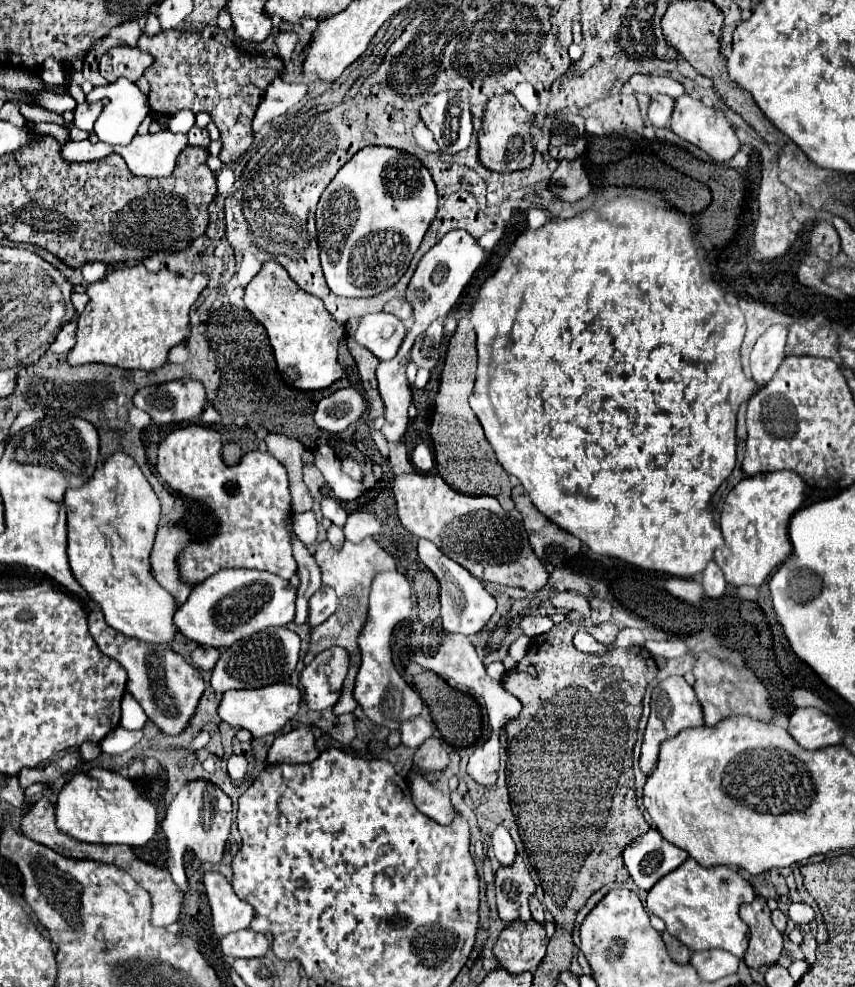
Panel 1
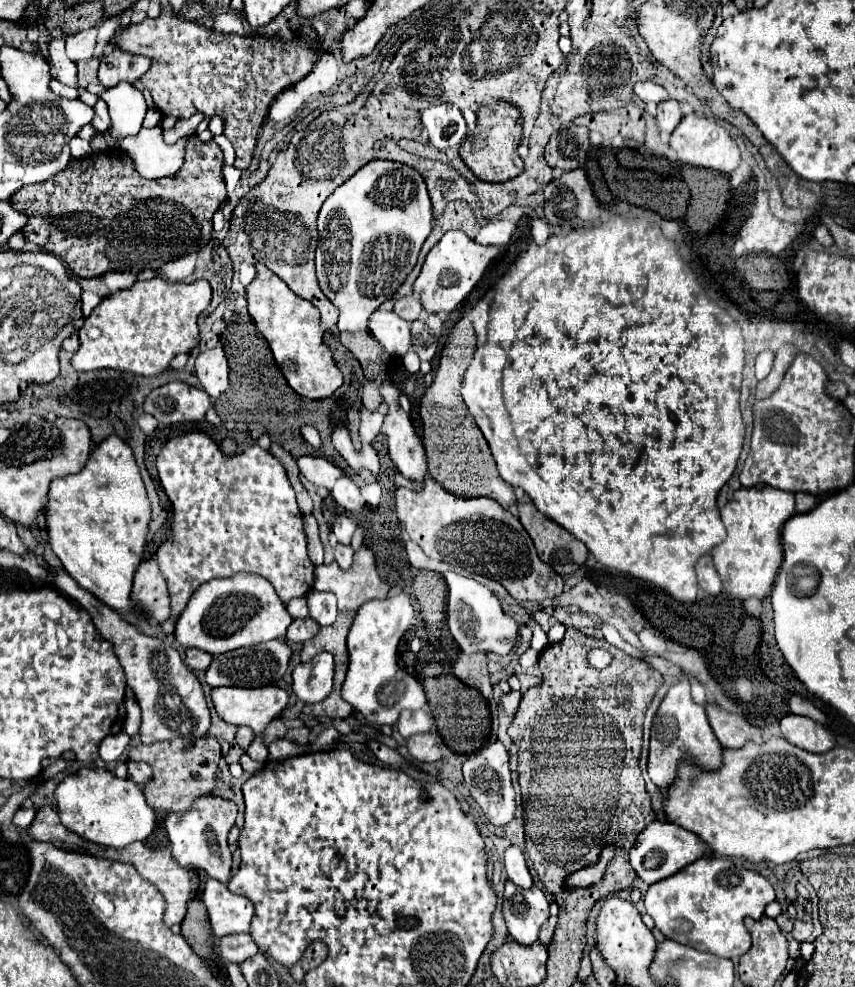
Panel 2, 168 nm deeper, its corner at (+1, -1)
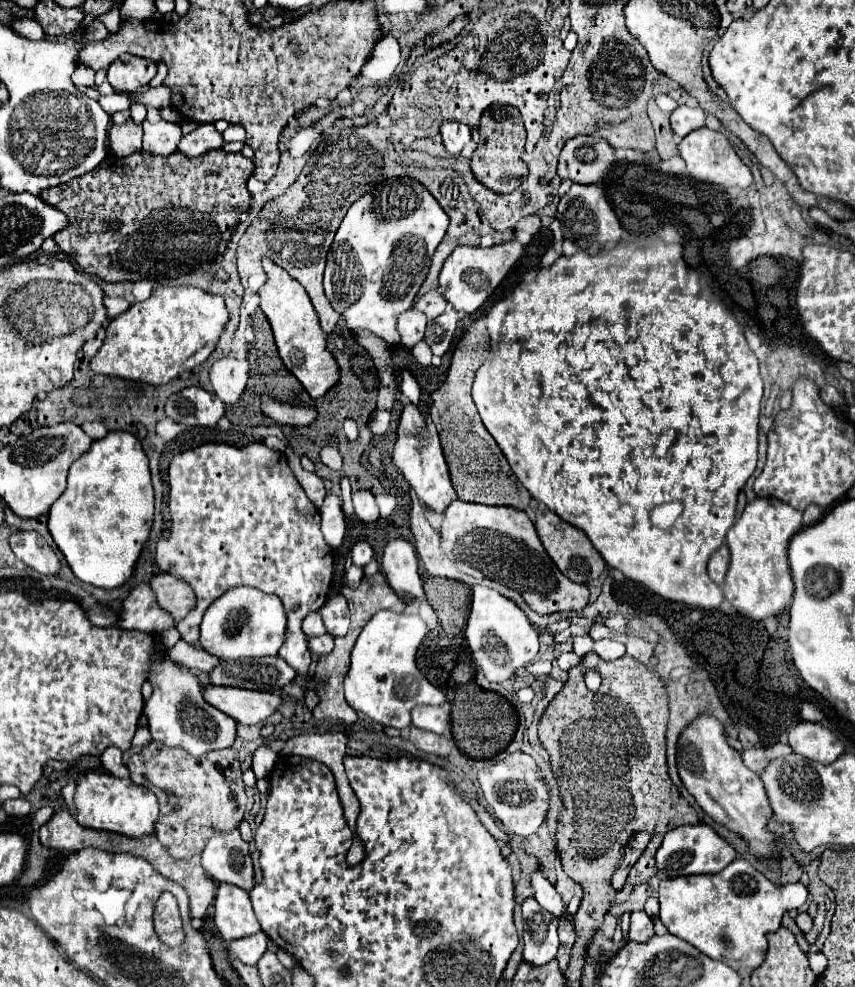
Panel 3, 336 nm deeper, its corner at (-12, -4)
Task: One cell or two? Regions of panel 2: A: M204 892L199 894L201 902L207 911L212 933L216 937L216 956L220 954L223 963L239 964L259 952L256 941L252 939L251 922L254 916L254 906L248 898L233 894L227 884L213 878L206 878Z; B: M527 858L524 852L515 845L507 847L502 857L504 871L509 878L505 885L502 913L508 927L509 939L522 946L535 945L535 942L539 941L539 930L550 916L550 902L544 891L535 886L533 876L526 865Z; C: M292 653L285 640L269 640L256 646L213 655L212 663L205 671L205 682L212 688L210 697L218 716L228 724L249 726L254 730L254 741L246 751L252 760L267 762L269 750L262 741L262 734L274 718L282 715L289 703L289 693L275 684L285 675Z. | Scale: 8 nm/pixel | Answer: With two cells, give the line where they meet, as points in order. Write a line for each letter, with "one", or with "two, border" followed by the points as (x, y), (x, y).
A: two, border (249, 933), (230, 933), (216, 939)
B: two, border (509, 881), (511, 880), (522, 889), (534, 886)
C: two, border (274, 685), (258, 687), (219, 686), (212, 688)

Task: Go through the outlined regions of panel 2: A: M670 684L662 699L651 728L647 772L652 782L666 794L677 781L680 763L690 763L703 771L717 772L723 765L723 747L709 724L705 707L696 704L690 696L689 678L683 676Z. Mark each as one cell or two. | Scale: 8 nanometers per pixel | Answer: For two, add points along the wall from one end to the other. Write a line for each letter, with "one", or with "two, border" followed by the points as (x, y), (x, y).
A: one

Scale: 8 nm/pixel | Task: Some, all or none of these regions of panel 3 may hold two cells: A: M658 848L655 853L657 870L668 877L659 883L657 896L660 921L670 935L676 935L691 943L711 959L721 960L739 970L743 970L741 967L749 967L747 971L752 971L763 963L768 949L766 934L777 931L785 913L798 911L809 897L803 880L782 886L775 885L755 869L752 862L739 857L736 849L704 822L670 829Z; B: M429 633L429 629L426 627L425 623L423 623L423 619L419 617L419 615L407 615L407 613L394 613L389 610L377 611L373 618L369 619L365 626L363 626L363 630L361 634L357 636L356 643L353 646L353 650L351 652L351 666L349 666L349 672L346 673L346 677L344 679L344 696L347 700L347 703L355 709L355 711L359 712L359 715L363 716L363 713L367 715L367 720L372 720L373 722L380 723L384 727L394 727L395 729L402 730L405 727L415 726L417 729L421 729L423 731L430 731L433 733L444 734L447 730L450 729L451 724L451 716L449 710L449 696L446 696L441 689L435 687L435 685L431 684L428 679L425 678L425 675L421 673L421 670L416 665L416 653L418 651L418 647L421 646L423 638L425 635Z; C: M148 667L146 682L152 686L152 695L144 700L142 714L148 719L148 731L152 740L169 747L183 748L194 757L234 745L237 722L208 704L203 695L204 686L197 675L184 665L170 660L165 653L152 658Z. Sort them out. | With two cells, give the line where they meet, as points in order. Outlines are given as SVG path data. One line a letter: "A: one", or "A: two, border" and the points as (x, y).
A: two, border (738, 857), (716, 872), (667, 878)
B: two, border (446, 705), (417, 704), (410, 711), (412, 725)
C: one

